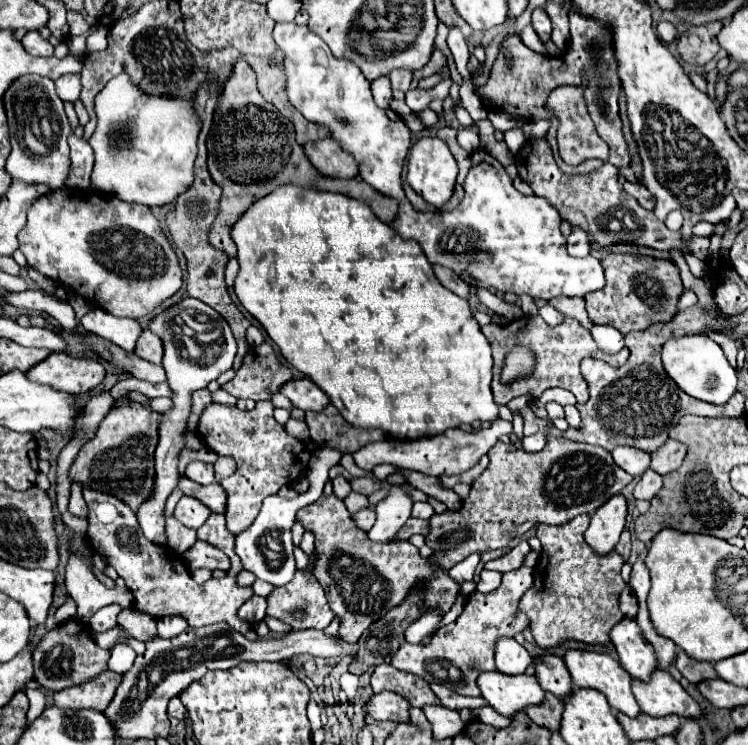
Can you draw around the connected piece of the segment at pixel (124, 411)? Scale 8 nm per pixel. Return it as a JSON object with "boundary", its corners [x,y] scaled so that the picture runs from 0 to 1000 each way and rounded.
{"boundary":[[[171,534],[144,553],[134,566],[128,585],[110,599],[96,628],[96,647],[107,647],[112,655],[123,655],[168,674],[179,687],[206,660],[206,604],[211,596],[211,553],[203,553],[193,542],[182,542]]]}

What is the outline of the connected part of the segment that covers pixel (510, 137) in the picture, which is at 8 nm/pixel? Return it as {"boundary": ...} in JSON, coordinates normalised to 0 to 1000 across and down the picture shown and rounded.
{"boundary":[[[684,173],[682,176],[678,176],[674,180],[674,184],[675,184],[675,191],[683,192],[686,200],[695,199],[697,193],[705,191],[705,187],[702,185],[697,173]]]}

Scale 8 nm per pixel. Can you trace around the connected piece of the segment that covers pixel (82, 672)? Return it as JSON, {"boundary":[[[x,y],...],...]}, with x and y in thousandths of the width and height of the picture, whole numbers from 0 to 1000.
{"boundary":[[[94,830],[91,835],[75,840],[72,846],[64,846],[56,859],[51,862],[43,889],[45,889],[45,913],[67,929],[78,929],[94,921],[112,918],[131,907],[131,902],[139,902],[144,897],[147,872],[136,872],[118,843],[107,830]]]}

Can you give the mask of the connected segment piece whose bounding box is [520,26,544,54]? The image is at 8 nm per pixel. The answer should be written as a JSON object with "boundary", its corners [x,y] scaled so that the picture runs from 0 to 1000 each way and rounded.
{"boundary":[[[703,35],[703,38],[695,43],[695,51],[698,51],[698,56],[701,56],[709,67],[727,72],[727,59],[722,56],[722,51],[719,51],[719,46],[714,43],[711,35]]]}

